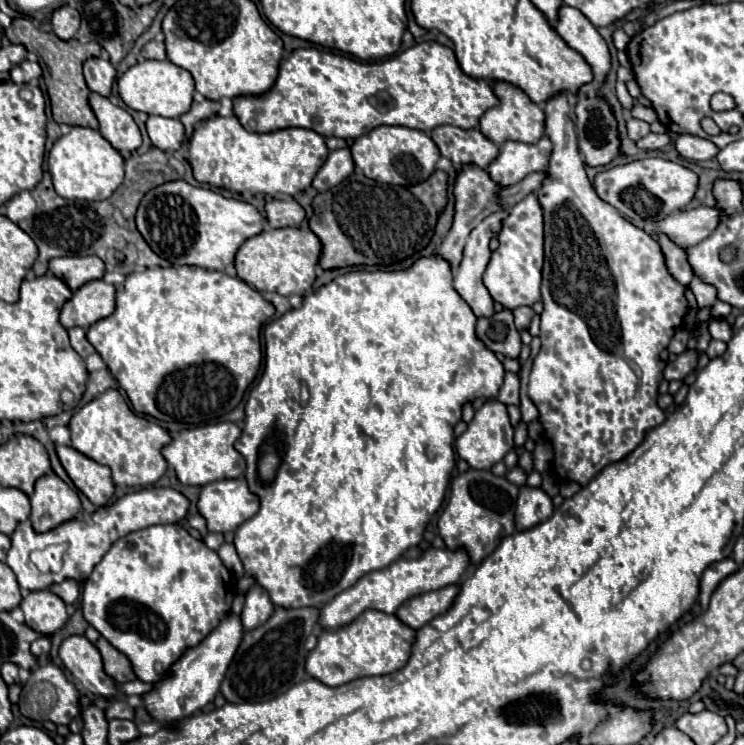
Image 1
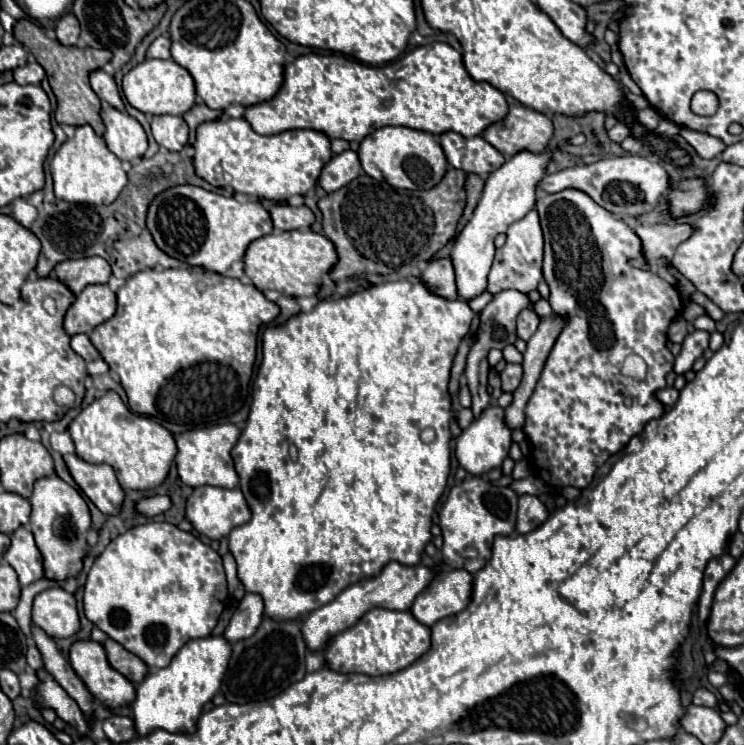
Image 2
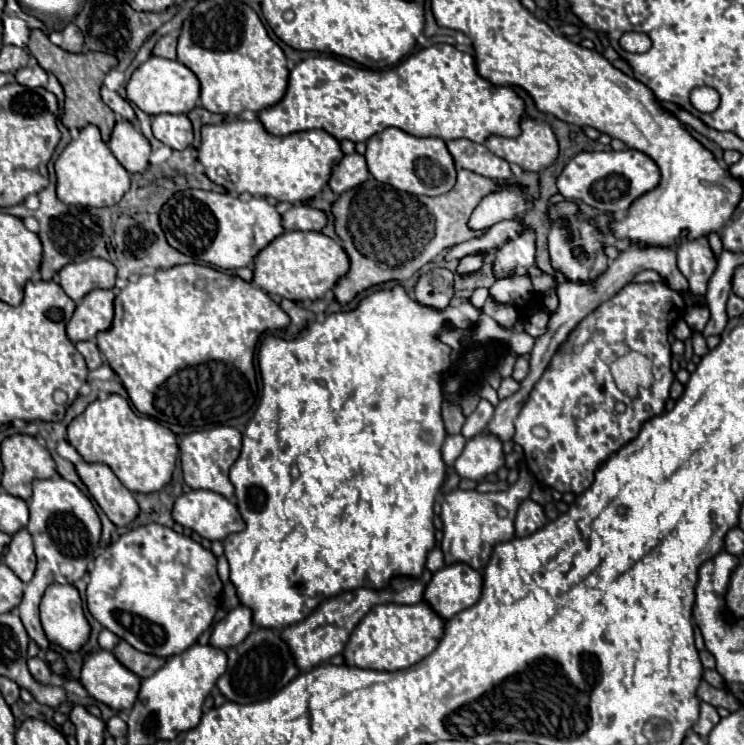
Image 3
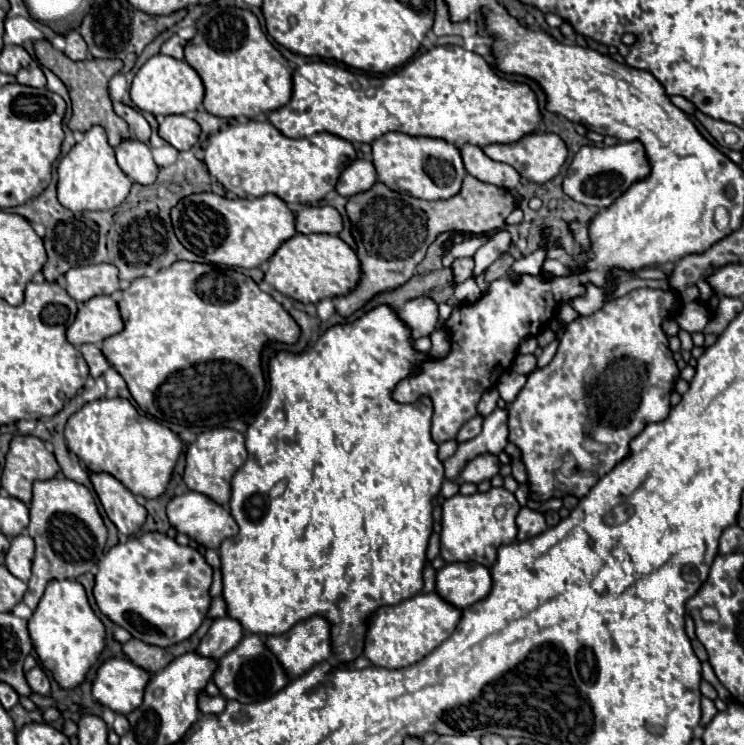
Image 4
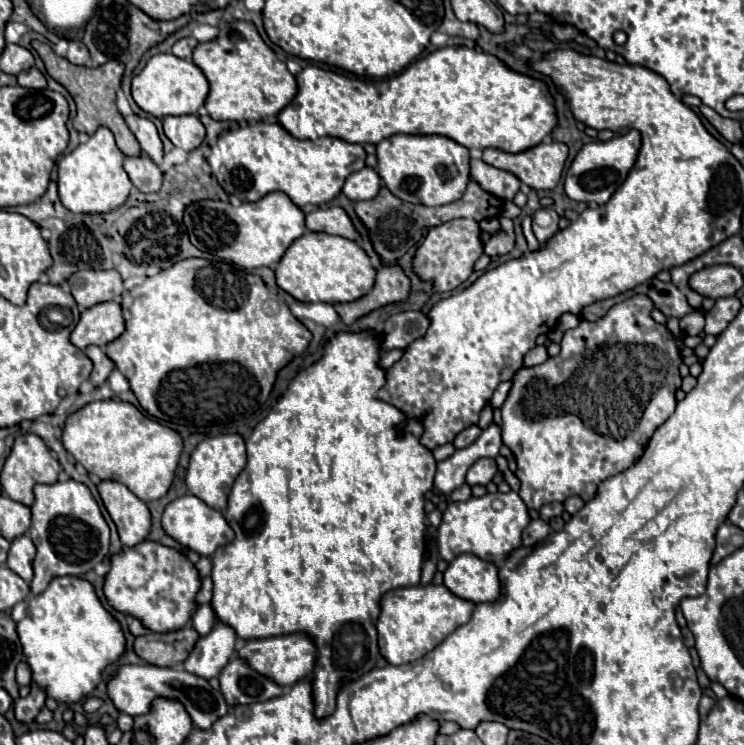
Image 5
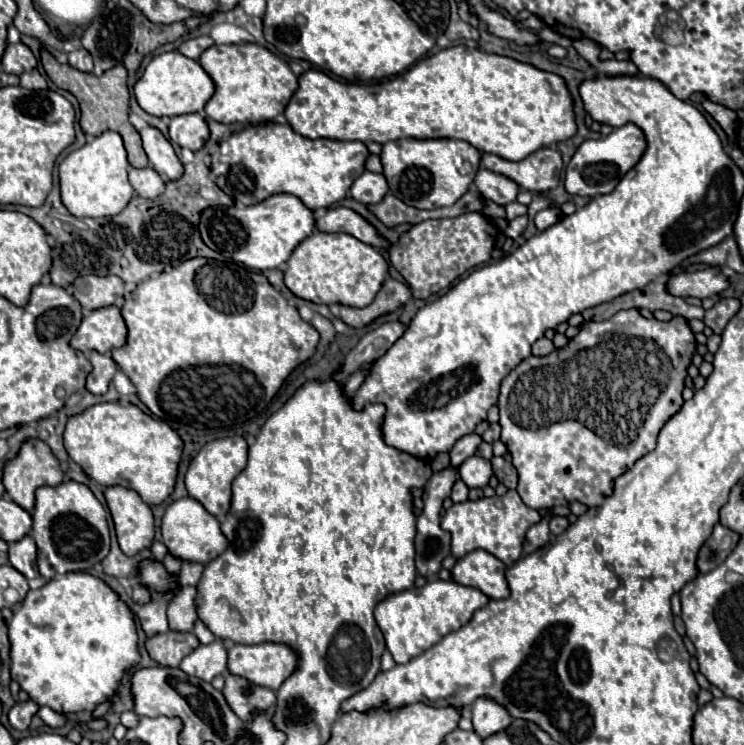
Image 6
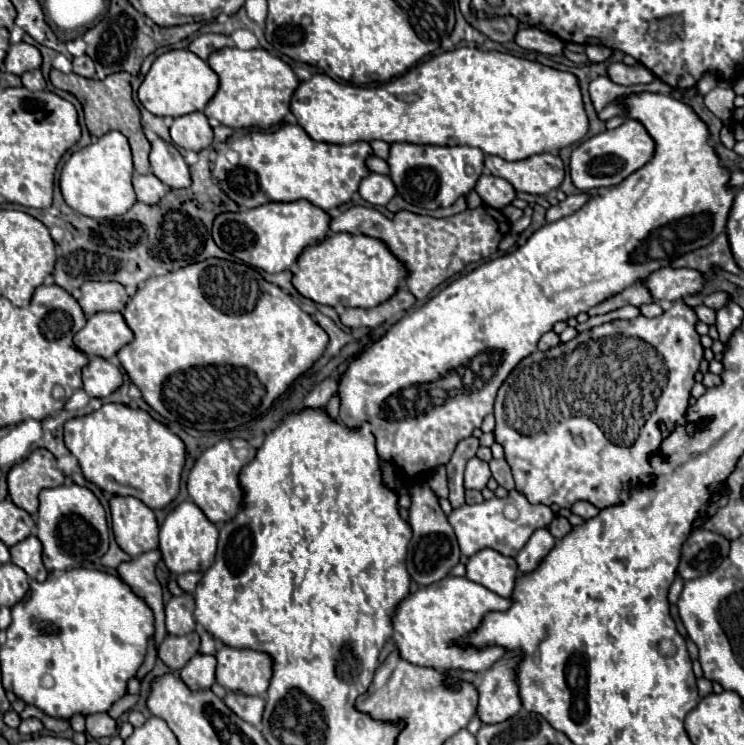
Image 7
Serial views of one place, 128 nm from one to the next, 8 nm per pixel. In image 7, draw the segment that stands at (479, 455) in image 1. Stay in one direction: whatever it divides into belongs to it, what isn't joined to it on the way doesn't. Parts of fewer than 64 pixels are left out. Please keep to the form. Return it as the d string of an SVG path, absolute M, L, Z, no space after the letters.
M480 458L468 460L466 472L464 472L464 488L482 490L482 488L486 488L488 480L490 480L490 468L488 468L488 464L482 462Z

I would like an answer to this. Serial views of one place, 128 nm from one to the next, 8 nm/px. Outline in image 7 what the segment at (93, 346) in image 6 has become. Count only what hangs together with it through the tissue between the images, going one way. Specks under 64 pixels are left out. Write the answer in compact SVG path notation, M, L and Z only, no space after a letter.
M98 312L74 336L74 344L88 356L110 360L124 344L132 340L132 330L118 312Z

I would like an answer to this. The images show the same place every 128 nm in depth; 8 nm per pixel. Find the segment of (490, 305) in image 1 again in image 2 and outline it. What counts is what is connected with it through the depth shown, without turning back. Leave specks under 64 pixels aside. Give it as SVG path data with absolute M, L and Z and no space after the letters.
M518 152L516 156L508 158L504 166L494 170L484 186L484 194L474 210L472 220L462 228L460 236L454 242L452 248L452 266L456 272L456 286L458 294L466 300L482 294L486 290L486 276L490 272L492 260L494 260L494 238L500 232L506 232L506 228L526 216L536 206L536 188L540 180L544 178L546 164L550 160L550 154L532 154L532 152Z

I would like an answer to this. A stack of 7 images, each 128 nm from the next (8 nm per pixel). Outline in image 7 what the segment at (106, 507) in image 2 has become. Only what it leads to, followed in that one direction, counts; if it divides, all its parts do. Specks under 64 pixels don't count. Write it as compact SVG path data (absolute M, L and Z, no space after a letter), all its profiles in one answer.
M132 496L110 500L112 530L118 546L132 558L158 548L158 524L154 512Z

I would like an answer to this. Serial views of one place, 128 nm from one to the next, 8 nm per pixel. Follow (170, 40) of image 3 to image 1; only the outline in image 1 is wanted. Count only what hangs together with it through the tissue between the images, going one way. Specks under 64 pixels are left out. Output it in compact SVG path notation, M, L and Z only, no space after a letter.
M158 34L154 40L150 40L150 42L142 48L142 56L144 56L144 58L152 58L152 60L166 60L166 50L164 50L162 34Z

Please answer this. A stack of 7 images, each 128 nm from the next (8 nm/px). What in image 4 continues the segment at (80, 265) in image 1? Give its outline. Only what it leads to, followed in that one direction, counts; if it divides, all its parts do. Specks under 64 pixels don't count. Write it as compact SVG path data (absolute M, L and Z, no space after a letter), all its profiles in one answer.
M112 264L80 266L66 272L66 290L76 302L88 302L92 296L118 290L118 268Z

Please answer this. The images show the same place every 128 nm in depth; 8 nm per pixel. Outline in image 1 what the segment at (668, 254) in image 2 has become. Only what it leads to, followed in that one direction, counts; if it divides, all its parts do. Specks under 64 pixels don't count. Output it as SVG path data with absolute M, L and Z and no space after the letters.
M700 206L696 210L684 210L684 212L672 212L672 216L666 216L664 220L658 220L654 224L658 234L668 236L676 246L690 248L704 238L708 238L718 224L720 210Z

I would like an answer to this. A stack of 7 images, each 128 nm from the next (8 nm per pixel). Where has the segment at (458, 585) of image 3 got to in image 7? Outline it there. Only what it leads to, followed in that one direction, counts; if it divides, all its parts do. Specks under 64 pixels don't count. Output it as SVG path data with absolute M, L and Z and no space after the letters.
M492 548L476 552L466 564L466 576L498 596L510 598L518 578L516 558L504 556Z

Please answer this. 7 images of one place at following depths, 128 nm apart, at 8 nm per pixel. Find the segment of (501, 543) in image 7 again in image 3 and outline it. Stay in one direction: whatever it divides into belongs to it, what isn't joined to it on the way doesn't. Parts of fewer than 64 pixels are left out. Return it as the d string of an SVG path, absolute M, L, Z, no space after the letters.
M522 470L518 482L502 492L480 494L476 490L454 490L454 492L446 494L444 502L442 502L442 514L440 514L440 518L444 522L444 538L442 538L440 546L444 552L446 564L462 562L462 564L468 564L474 570L482 572L484 564L488 564L488 560L490 560L492 548L498 542L514 538L514 520L512 518L516 516L516 508L520 506L520 502L528 498L528 494L532 490L532 482L534 482L534 476L528 470Z

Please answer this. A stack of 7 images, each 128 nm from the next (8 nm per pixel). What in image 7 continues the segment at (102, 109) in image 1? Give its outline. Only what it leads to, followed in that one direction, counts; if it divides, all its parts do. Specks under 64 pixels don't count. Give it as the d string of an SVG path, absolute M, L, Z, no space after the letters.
M134 174L132 184L134 184L134 190L136 190L138 202L150 204L150 206L158 204L166 194L164 184L154 174L144 174L144 176L142 174Z

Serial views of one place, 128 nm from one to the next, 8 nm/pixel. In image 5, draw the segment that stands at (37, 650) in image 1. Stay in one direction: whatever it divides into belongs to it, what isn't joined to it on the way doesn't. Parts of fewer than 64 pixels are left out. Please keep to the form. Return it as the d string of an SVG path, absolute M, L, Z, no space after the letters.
M32 684L30 694L26 698L18 698L14 702L14 716L16 716L16 720L22 722L22 724L34 722L38 712L44 708L44 700L46 700L46 692L40 690L36 684Z

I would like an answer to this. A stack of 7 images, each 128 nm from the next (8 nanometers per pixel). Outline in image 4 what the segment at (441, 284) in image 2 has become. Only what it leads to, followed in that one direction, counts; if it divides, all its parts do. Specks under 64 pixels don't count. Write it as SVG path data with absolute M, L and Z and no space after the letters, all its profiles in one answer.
M416 298L406 302L398 310L398 316L408 326L412 340L430 336L438 328L438 304L430 298Z

